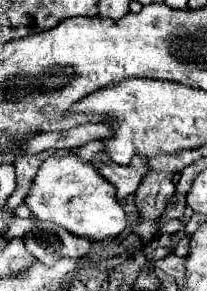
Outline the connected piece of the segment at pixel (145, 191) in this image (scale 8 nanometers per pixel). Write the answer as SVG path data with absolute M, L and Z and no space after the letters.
M148 172L142 178L142 184L138 186L138 192L136 192L136 208L142 218L158 218L162 214L162 208L164 208L168 196L176 192L176 186L170 180L170 176L174 176L174 174L172 172Z

